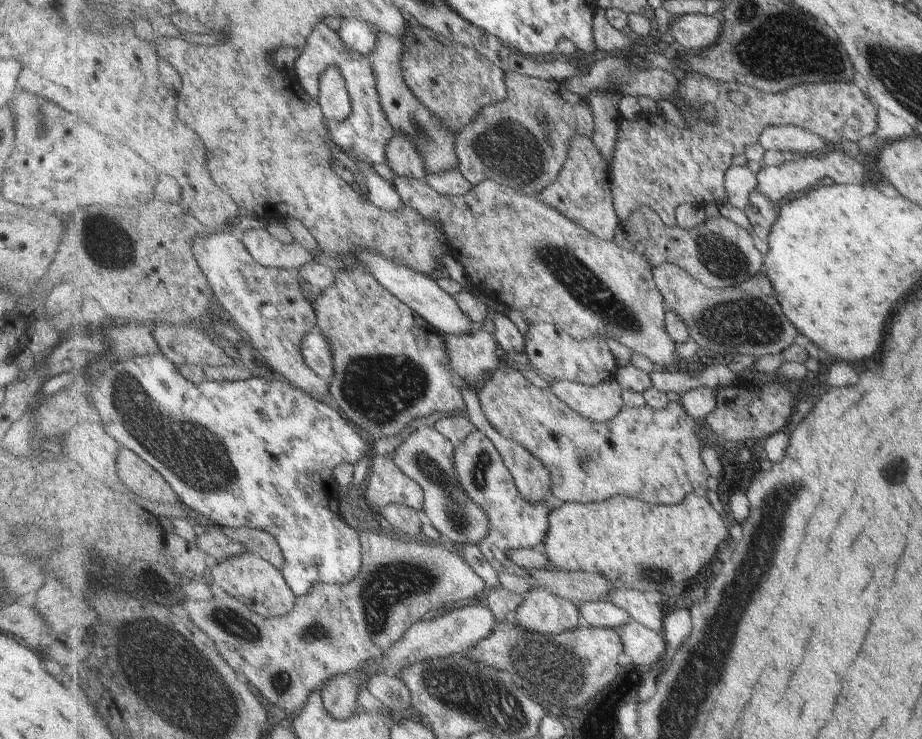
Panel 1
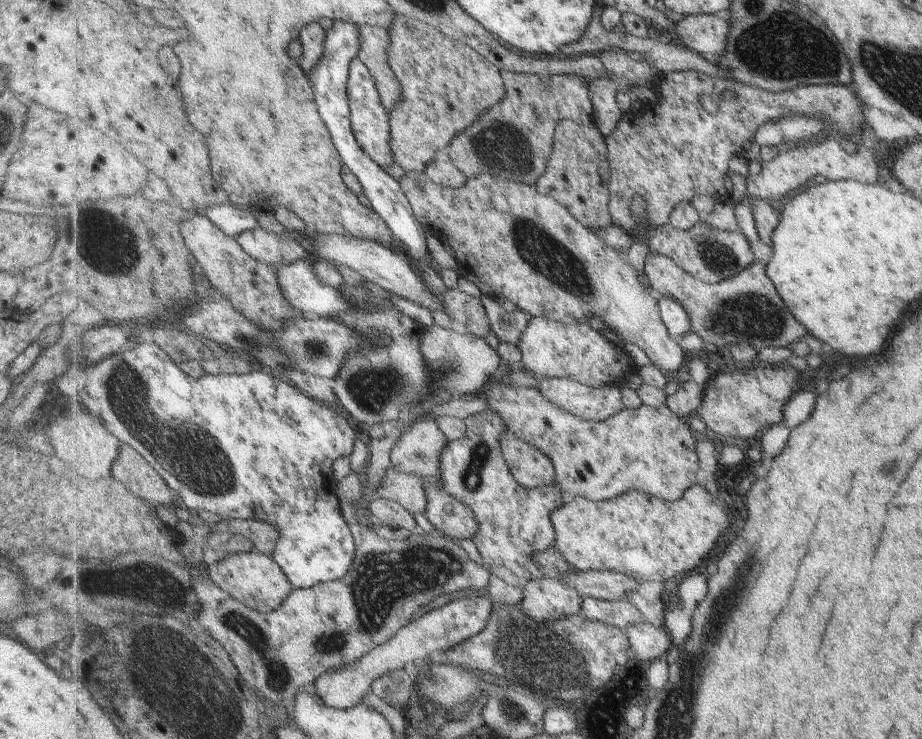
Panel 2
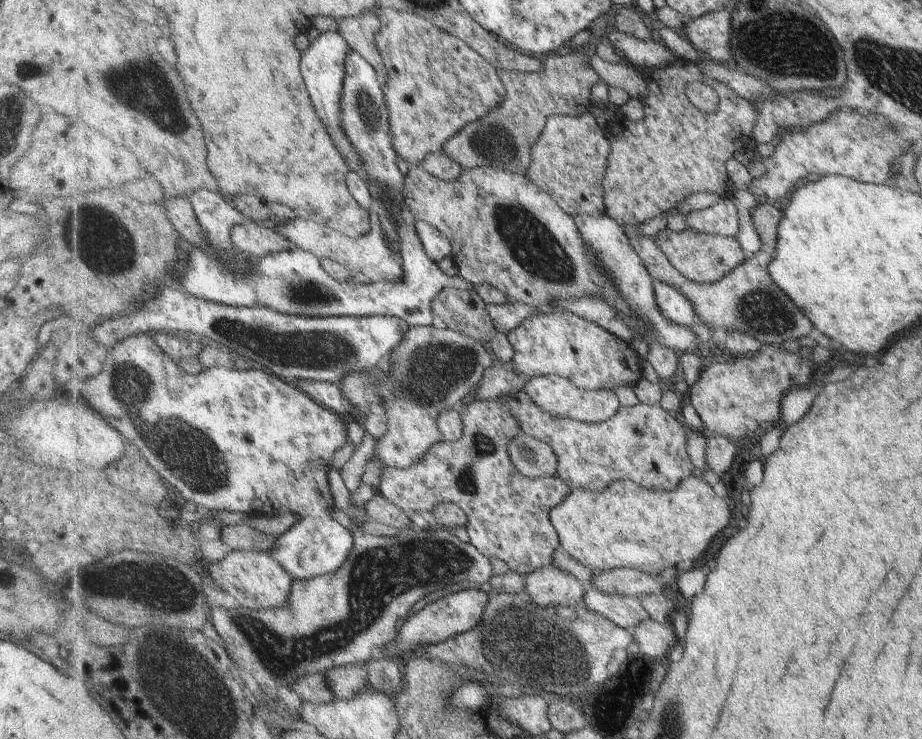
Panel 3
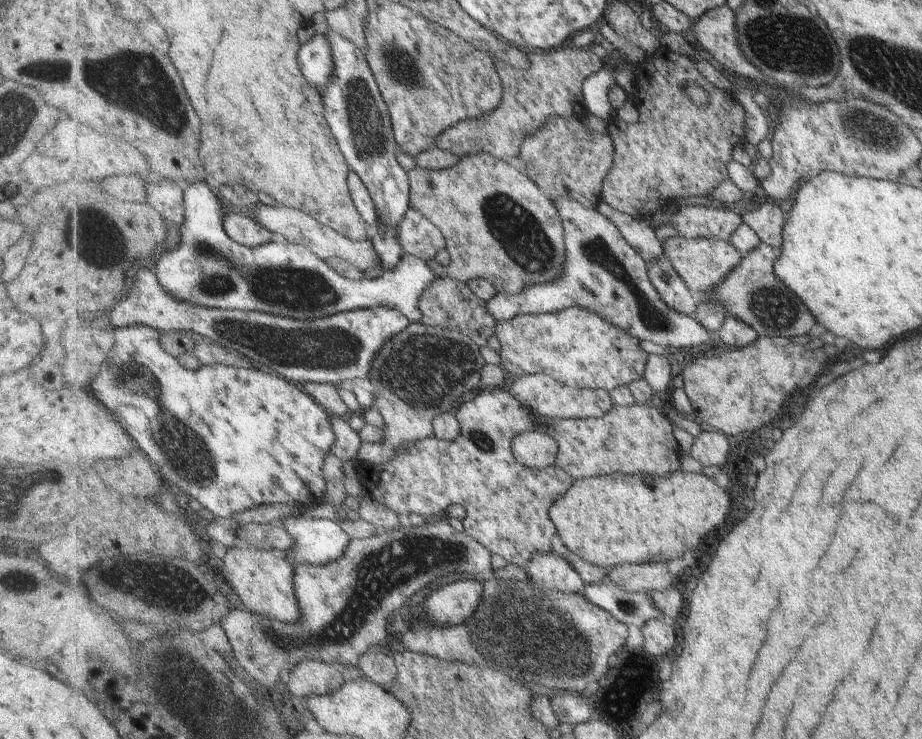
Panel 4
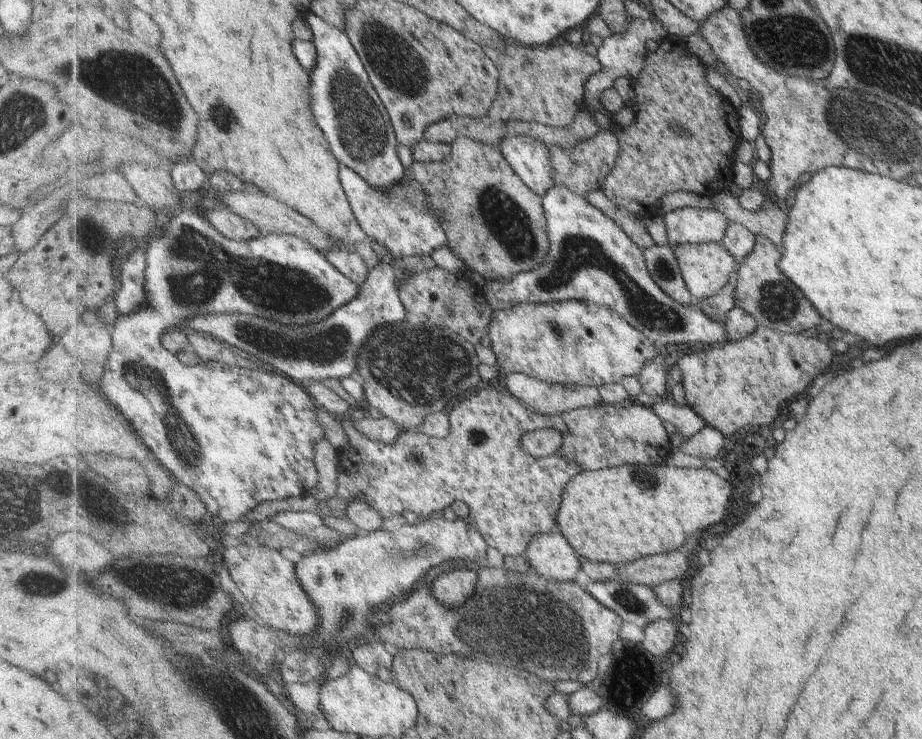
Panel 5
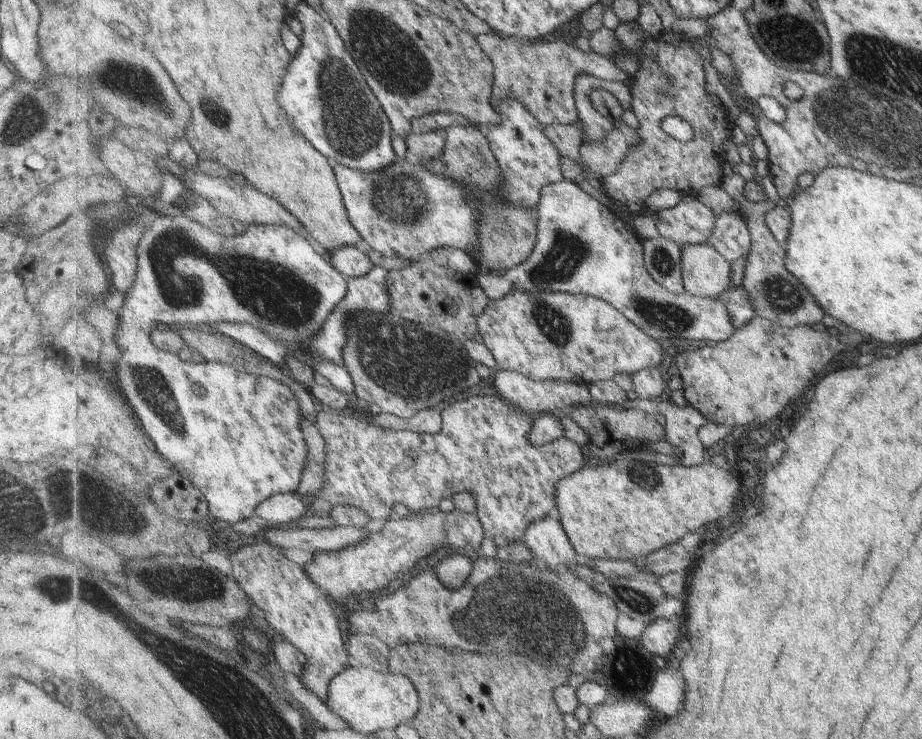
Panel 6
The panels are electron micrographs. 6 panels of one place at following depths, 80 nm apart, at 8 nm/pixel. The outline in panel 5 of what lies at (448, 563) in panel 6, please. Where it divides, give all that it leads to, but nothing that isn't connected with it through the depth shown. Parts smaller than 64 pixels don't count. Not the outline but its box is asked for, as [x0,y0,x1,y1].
[432,568,483,610]

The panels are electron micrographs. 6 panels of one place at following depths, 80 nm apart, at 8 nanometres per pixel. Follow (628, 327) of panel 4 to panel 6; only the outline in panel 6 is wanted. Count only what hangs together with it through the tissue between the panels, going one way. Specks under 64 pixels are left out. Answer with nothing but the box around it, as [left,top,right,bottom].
[477,180,735,342]

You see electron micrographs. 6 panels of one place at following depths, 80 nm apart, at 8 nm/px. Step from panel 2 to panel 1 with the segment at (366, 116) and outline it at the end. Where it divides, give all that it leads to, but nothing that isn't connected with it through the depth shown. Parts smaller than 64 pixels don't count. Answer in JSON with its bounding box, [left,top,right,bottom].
[292,23,394,163]

